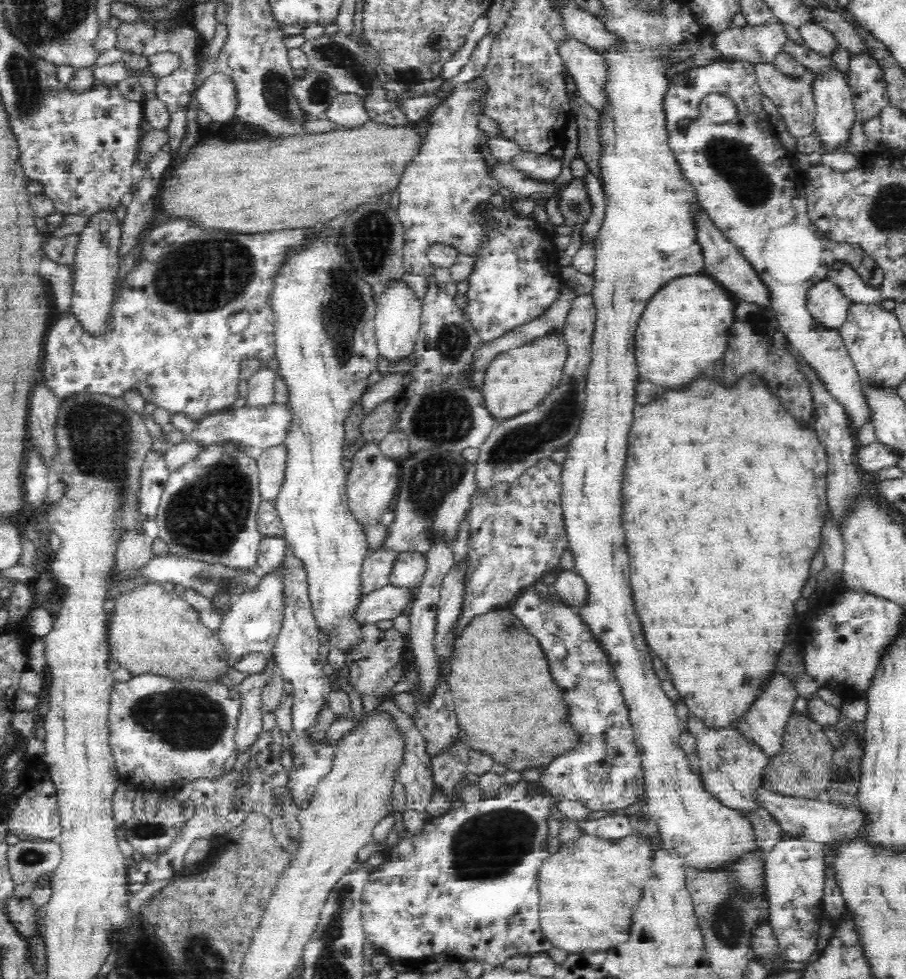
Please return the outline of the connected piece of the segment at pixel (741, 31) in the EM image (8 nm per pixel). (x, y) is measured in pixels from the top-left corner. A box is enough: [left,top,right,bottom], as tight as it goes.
[714,21,786,66]

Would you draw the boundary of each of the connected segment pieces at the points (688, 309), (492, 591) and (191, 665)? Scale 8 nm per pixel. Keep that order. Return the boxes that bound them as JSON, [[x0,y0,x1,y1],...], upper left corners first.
[[633,274,732,389],[458,457,568,632],[105,581,227,679]]

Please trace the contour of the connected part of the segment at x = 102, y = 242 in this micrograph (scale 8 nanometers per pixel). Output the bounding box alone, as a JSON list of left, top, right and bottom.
[71,203,122,330]

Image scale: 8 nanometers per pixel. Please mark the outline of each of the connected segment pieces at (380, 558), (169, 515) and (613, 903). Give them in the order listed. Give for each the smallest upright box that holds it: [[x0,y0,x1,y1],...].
[[358,553,397,596],[156,442,263,569],[537,834,648,954]]

